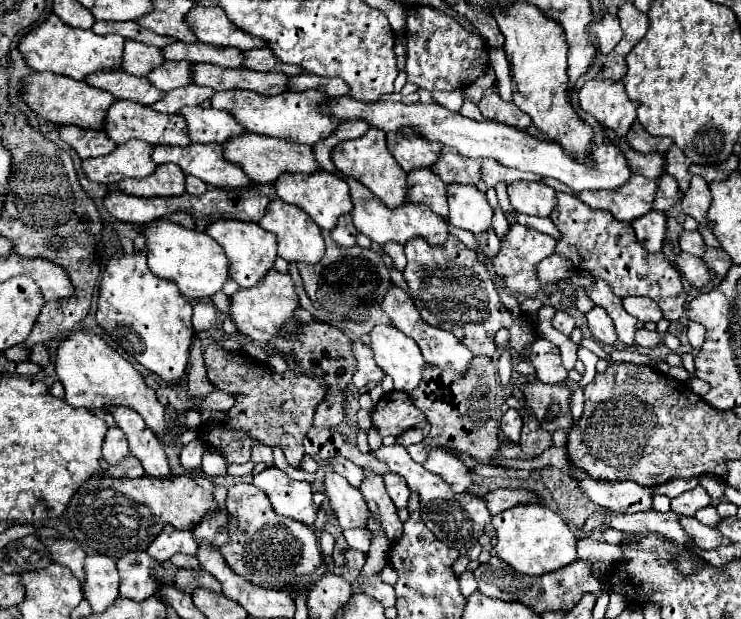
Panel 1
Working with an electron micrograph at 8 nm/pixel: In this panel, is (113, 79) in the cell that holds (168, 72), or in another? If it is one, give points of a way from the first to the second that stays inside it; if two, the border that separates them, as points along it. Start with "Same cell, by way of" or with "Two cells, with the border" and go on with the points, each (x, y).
Two cells, with the border (146, 77), (148, 79), (148, 82), (152, 84), (153, 87), (158, 88), (158, 90), (161, 90), (164, 93)

